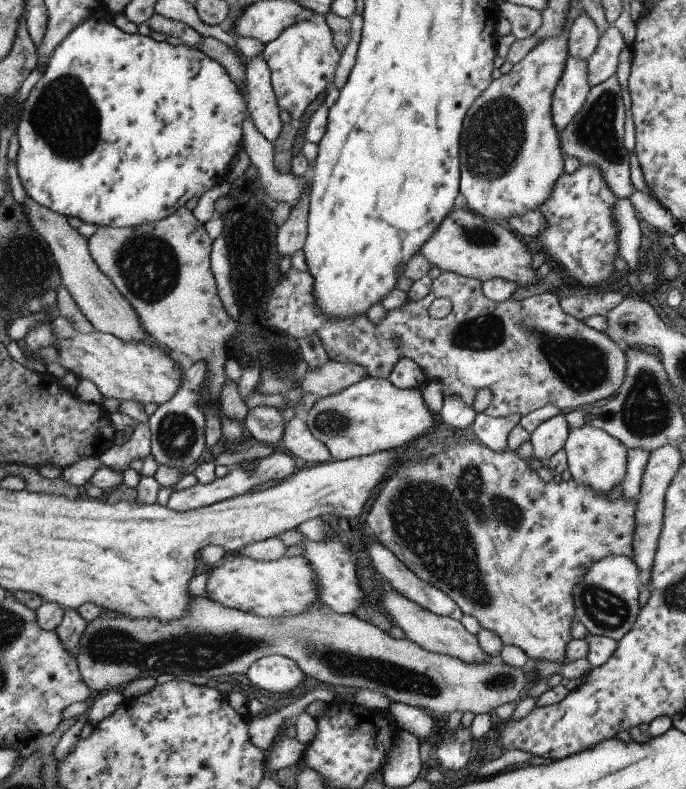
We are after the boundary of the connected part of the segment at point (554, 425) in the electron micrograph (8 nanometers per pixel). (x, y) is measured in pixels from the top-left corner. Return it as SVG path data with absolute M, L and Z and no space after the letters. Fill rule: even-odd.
M562 413L542 422L530 436L532 458L545 464L558 450L564 449L570 428Z

